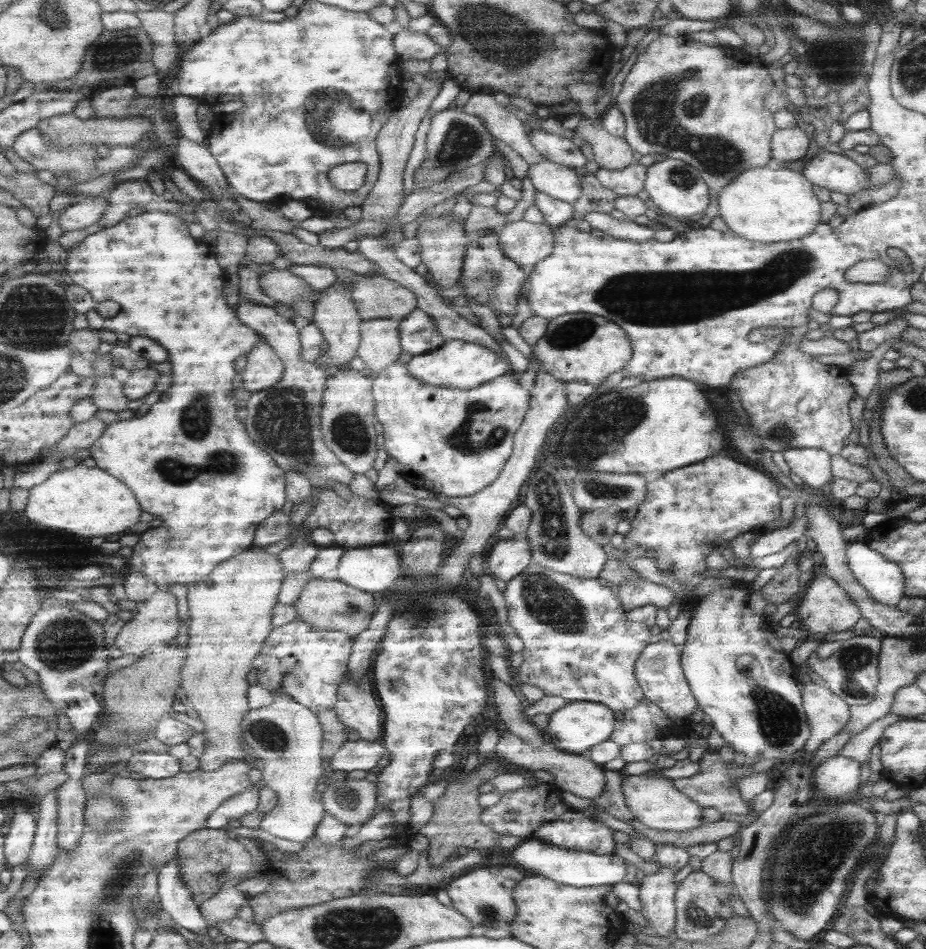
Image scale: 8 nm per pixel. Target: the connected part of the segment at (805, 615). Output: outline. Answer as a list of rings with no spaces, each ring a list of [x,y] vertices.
[[[817,576],[813,582],[803,589],[801,594],[803,600],[798,608],[795,609],[798,616],[798,625],[807,629],[812,637],[822,637],[830,632],[844,632],[851,630],[862,618],[858,605],[854,604],[848,594],[830,577]]]

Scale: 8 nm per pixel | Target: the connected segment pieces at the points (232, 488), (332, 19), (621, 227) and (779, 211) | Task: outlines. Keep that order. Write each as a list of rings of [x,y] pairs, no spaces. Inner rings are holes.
[[[143,212],[135,217],[125,218],[117,225],[97,230],[96,233],[88,235],[81,243],[72,247],[64,257],[64,276],[66,279],[73,279],[75,284],[83,286],[89,290],[97,302],[106,302],[114,300],[122,304],[122,312],[113,318],[106,318],[100,312],[90,311],[87,316],[91,329],[111,330],[112,332],[125,332],[132,337],[145,336],[153,338],[163,344],[170,351],[170,361],[173,366],[173,385],[166,391],[160,401],[151,407],[148,413],[141,417],[134,417],[129,421],[119,420],[109,425],[105,433],[98,439],[98,442],[90,448],[91,456],[97,461],[102,470],[109,471],[110,474],[116,474],[137,494],[144,512],[150,512],[154,517],[160,516],[164,520],[161,526],[150,528],[141,534],[140,541],[133,547],[131,557],[127,560],[132,566],[133,571],[146,576],[160,586],[160,592],[170,592],[170,584],[180,584],[187,586],[192,584],[201,584],[210,578],[218,564],[230,561],[234,556],[242,554],[248,548],[256,548],[257,532],[260,526],[270,519],[274,514],[282,511],[288,502],[288,482],[287,472],[276,462],[273,454],[270,454],[265,447],[258,446],[258,443],[252,438],[248,427],[240,418],[238,418],[238,400],[234,397],[234,380],[238,376],[238,366],[236,360],[240,356],[249,356],[255,346],[264,339],[259,332],[248,327],[240,319],[237,309],[228,304],[228,298],[224,294],[224,286],[228,272],[221,265],[216,255],[215,247],[205,244],[201,239],[194,238],[190,234],[190,226],[177,214],[171,212]]]
[[[306,1],[296,17],[287,18],[280,22],[266,22],[262,17],[239,16],[234,22],[216,28],[216,31],[212,30],[208,37],[200,38],[200,43],[194,49],[190,49],[190,51],[185,53],[182,52],[177,76],[177,79],[180,81],[180,90],[183,92],[182,95],[190,95],[203,103],[205,100],[218,100],[220,102],[240,100],[244,103],[244,107],[239,109],[238,112],[216,115],[208,135],[210,150],[217,159],[220,159],[219,163],[228,178],[232,191],[239,192],[250,198],[250,200],[255,200],[259,203],[276,202],[279,205],[283,205],[288,201],[303,200],[311,206],[311,209],[316,214],[321,214],[321,212],[330,214],[335,208],[346,210],[350,206],[362,206],[365,203],[369,194],[376,187],[382,172],[378,135],[384,128],[384,125],[393,117],[393,114],[402,108],[402,102],[404,102],[404,97],[406,96],[407,83],[402,75],[400,58],[397,54],[397,47],[394,46],[394,40],[402,30],[408,28],[412,15],[407,12],[406,5],[403,2],[400,3],[402,3],[400,18],[397,18],[392,24],[382,24],[374,20],[370,13],[356,13],[352,10],[344,10],[318,1]],[[350,162],[365,162],[369,164],[368,180],[364,189],[360,191],[340,191],[338,187],[332,184],[332,179],[330,179],[332,168]]]
[[[588,212],[584,214],[583,219],[590,224],[592,229],[596,228],[617,239],[630,239],[641,243],[654,239],[654,230],[646,225],[640,225],[630,220],[621,221],[610,214]]]
[[[767,164],[736,177],[718,194],[719,216],[738,236],[752,242],[792,242],[808,236],[822,223],[820,200],[803,174]]]

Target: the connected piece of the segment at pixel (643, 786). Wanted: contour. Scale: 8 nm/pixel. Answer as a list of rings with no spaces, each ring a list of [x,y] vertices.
[[[628,775],[623,780],[623,796],[636,820],[652,830],[664,832],[687,832],[703,825],[702,810],[696,802],[690,801],[674,788],[671,779],[655,775]]]

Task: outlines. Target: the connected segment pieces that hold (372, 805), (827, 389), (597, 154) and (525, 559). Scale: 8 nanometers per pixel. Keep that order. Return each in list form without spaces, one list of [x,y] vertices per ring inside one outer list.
[[[367,779],[330,782],[322,794],[326,810],[348,824],[365,824],[377,814],[379,788]]]
[[[790,337],[790,342],[784,344],[784,350],[778,351],[769,363],[738,370],[728,385],[733,388],[732,392],[736,392],[764,448],[782,453],[790,449],[815,448],[825,450],[833,457],[841,452],[841,448],[845,446],[844,440],[853,430],[848,402],[855,390],[848,378],[848,368],[822,364],[812,355],[802,352],[799,346],[803,339]]]
[[[583,117],[574,131],[590,144],[594,162],[599,164],[600,168],[621,170],[635,161],[634,151],[624,137],[608,134],[601,124],[593,124],[588,118]]]
[[[518,533],[512,539],[496,543],[496,546],[490,549],[490,555],[485,556],[485,558],[488,562],[486,564],[487,574],[498,578],[498,580],[502,580],[502,582],[508,583],[514,577],[518,577],[531,564],[533,552],[530,551],[530,543],[526,539],[526,534]]]

